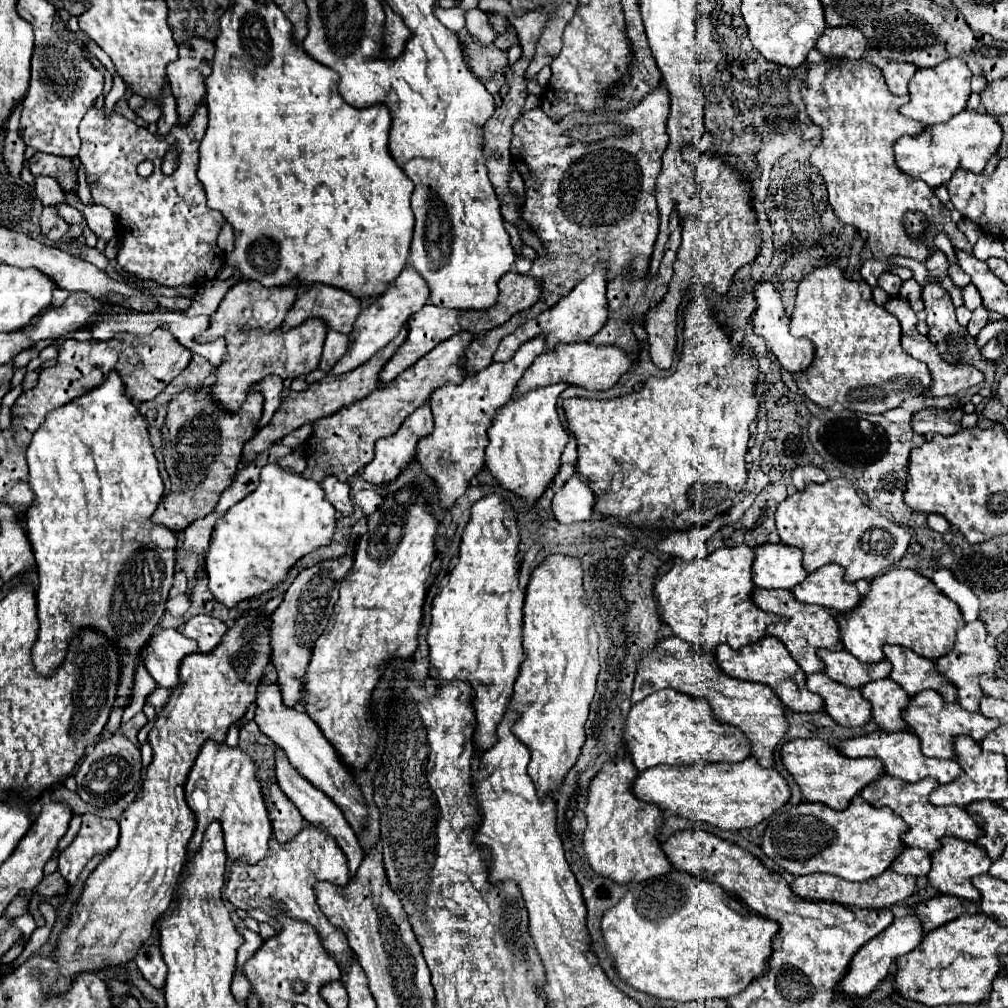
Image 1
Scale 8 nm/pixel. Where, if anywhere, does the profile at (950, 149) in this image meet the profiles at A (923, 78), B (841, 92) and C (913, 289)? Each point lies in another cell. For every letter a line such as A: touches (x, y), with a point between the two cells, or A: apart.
A: touches (947, 120)
B: touches (900, 169)
C: apart

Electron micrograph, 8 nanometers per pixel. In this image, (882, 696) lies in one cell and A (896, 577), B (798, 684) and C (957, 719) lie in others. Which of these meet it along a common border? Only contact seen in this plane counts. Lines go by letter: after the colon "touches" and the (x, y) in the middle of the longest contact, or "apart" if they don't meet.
A: apart
B: apart
C: touches (903, 714)

